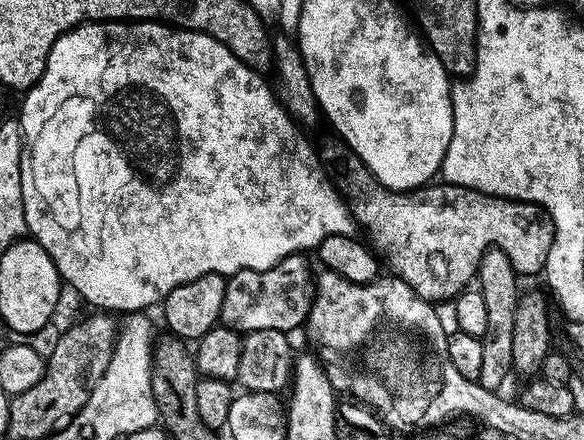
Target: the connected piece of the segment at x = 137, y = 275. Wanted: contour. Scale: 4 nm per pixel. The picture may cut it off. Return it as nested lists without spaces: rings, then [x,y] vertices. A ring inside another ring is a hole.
[[[112,20],[109,22],[87,22],[80,24],[76,28],[64,33],[58,41],[50,47],[50,53],[46,59],[46,69],[44,74],[34,85],[25,93],[26,96],[22,100],[22,113],[20,119],[22,121],[22,139],[24,141],[25,156],[22,165],[22,191],[26,198],[26,226],[31,237],[37,239],[40,246],[44,246],[44,250],[52,258],[52,262],[56,266],[59,276],[67,285],[70,284],[91,304],[91,309],[105,310],[110,314],[129,314],[131,312],[141,312],[150,310],[150,307],[161,305],[166,299],[166,295],[172,290],[176,290],[176,286],[180,286],[184,282],[192,282],[192,278],[200,278],[200,274],[220,274],[227,278],[235,276],[240,270],[268,270],[275,268],[285,256],[291,254],[302,254],[310,248],[317,249],[320,241],[325,236],[354,236],[356,230],[356,221],[350,215],[349,208],[346,207],[346,201],[342,195],[334,188],[334,183],[327,176],[326,171],[322,168],[322,159],[318,157],[315,145],[310,145],[308,141],[302,137],[303,129],[290,119],[290,115],[286,113],[285,108],[278,102],[275,89],[268,83],[267,77],[261,72],[253,72],[244,62],[240,62],[240,58],[236,58],[236,54],[232,54],[232,50],[228,50],[228,46],[224,46],[216,38],[212,38],[207,32],[192,32],[188,28],[181,26],[171,26],[165,22],[155,22],[152,20],[139,20],[137,22],[123,22],[121,20]]]

